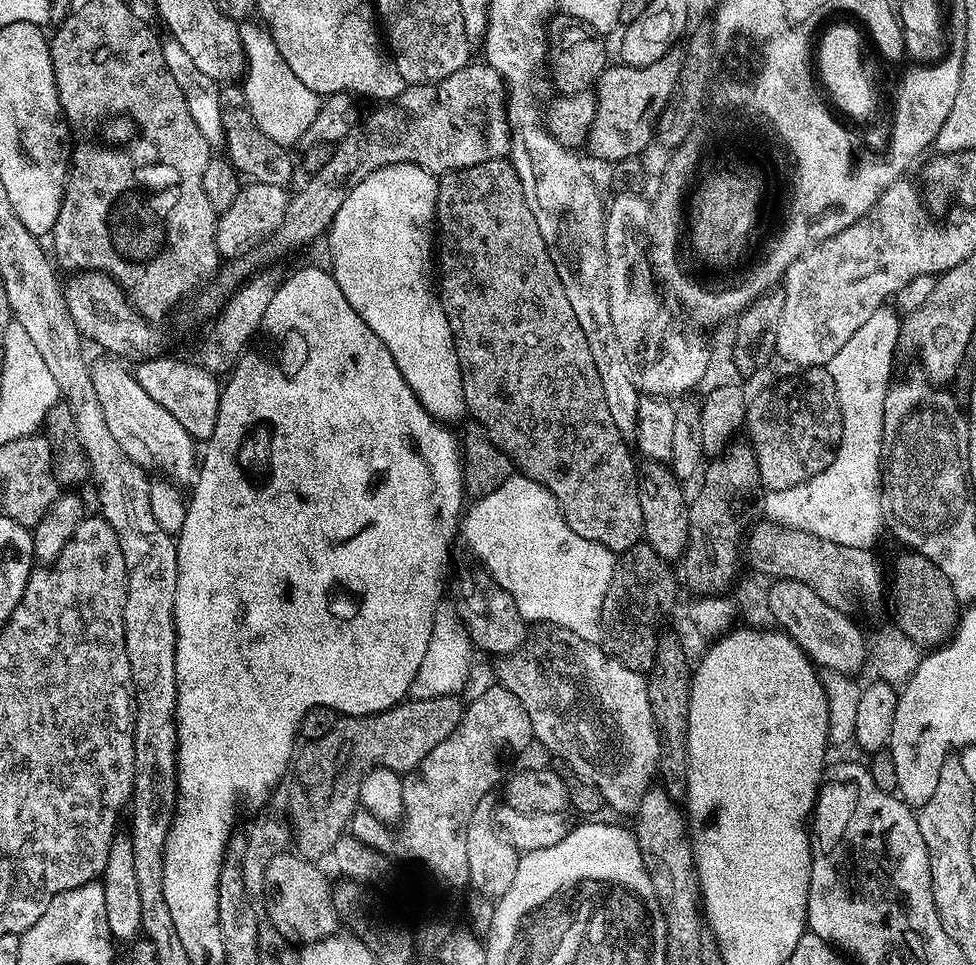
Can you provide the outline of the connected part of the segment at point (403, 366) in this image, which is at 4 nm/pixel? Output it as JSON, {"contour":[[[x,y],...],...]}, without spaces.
{"contour":[[[417,164],[379,168],[350,190],[326,233],[326,241],[332,255],[330,271],[342,294],[346,294],[346,302],[350,302],[366,326],[386,342],[386,350],[394,354],[402,378],[406,378],[425,410],[442,422],[453,422],[466,416],[468,402],[464,397],[464,371],[456,353],[456,339],[434,283],[434,237],[438,232],[436,203],[440,186],[441,181],[433,173]]]}

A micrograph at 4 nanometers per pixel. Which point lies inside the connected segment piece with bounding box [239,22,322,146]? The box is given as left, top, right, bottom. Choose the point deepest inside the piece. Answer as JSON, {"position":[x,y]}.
{"position":[281,108]}

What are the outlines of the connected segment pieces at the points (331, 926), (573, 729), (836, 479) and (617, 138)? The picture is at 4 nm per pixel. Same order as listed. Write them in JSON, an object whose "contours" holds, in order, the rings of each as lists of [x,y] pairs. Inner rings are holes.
{"contours":[[[[301,855],[293,859],[277,859],[272,865],[273,881],[278,889],[274,900],[268,906],[274,926],[288,941],[315,942],[324,940],[341,927],[342,917],[336,909],[334,888],[329,877],[319,869],[319,863]]],[[[552,626],[547,632],[548,636],[533,639],[519,652],[503,657],[497,663],[500,665],[495,679],[526,706],[537,745],[540,743],[558,759],[565,760],[585,785],[593,784],[600,791],[601,798],[614,811],[639,813],[640,804],[660,771],[662,751],[660,728],[654,722],[654,710],[650,710],[647,682],[622,662],[613,660],[599,643],[578,638],[578,634],[565,628]]],[[[836,392],[842,422],[842,438],[836,447],[832,461],[814,478],[802,482],[794,489],[796,504],[787,504],[784,498],[768,498],[762,504],[762,512],[769,521],[794,531],[806,531],[818,538],[840,543],[846,547],[871,549],[876,535],[882,532],[880,514],[880,465],[884,455],[884,400],[880,392],[868,396],[868,392]]],[[[673,46],[666,54],[662,54],[662,58],[658,58],[658,62],[650,62],[650,66],[645,68],[605,68],[594,88],[596,118],[588,137],[587,151],[609,162],[631,160],[643,154],[646,146],[653,143],[656,124],[674,94],[685,55],[683,47]]]]}

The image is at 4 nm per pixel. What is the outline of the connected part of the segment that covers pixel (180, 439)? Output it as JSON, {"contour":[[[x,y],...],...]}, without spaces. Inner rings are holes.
{"contour":[[[113,358],[93,363],[90,368],[94,390],[98,394],[98,402],[102,402],[102,414],[106,414],[110,434],[114,434],[118,446],[122,446],[127,456],[145,472],[161,472],[164,475],[161,477],[176,486],[191,485],[198,475],[197,441],[192,439],[182,422],[178,422],[170,410],[158,406],[158,402],[138,386],[135,375],[123,367],[127,368],[119,359]]]}

